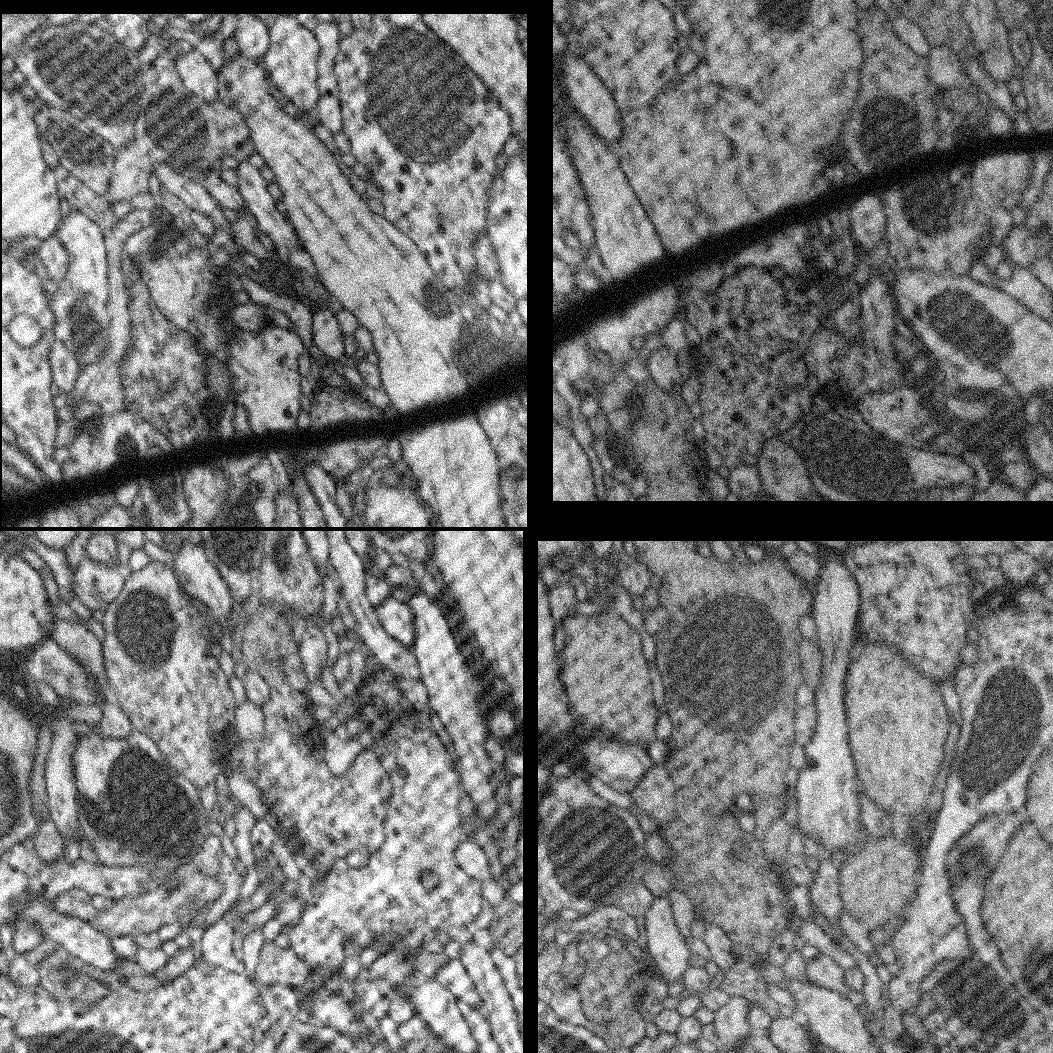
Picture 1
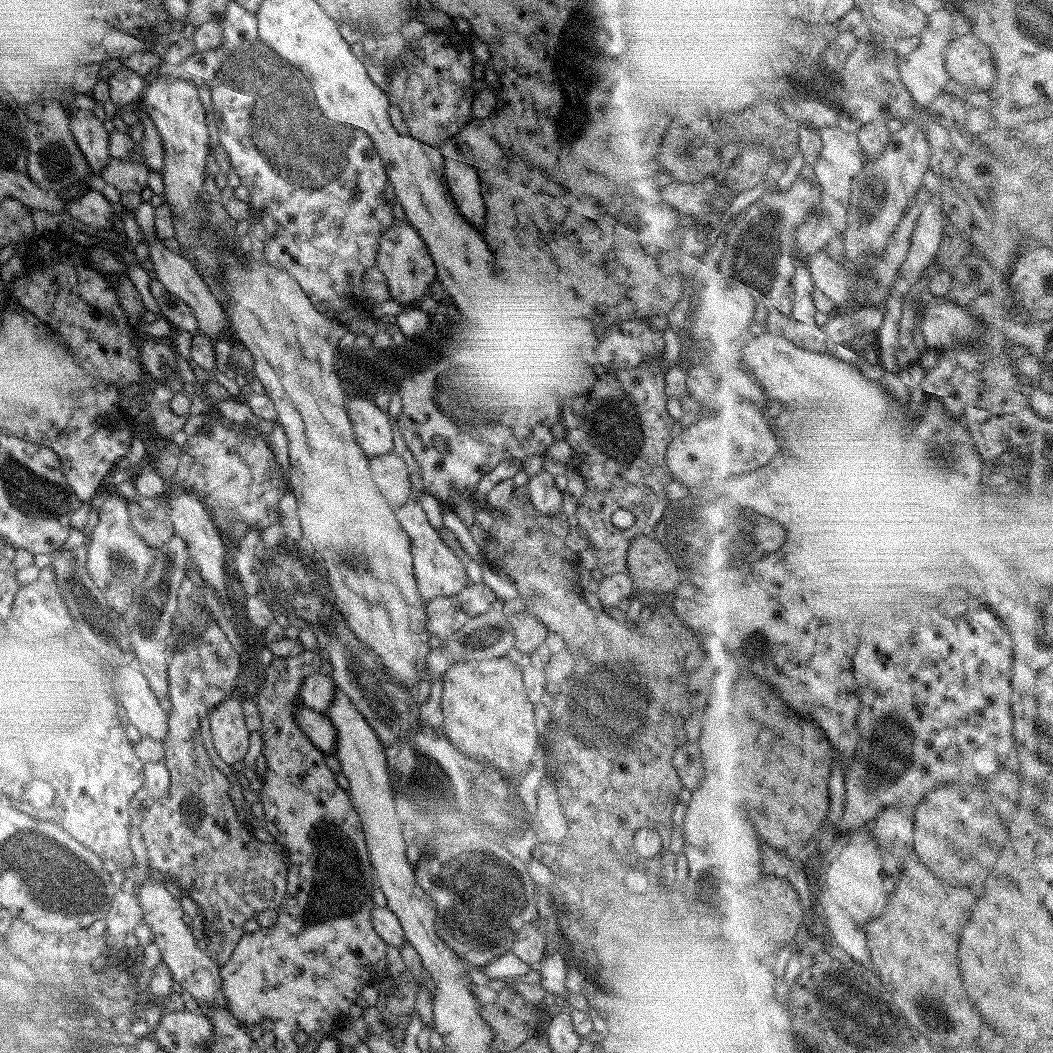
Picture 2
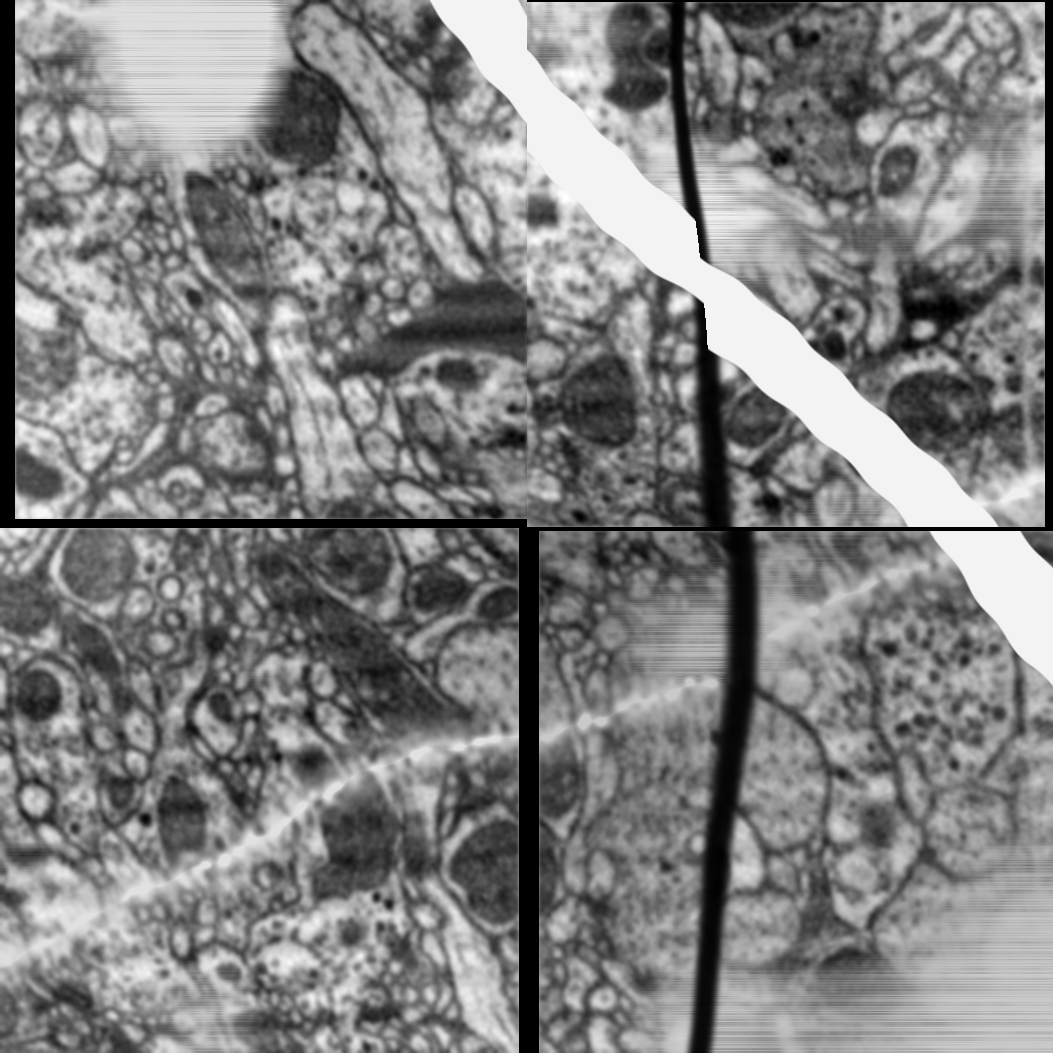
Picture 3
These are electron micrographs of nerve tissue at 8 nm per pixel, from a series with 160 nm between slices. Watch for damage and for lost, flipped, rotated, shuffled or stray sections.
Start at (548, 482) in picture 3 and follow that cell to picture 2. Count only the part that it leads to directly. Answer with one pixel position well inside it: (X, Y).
(548, 500)

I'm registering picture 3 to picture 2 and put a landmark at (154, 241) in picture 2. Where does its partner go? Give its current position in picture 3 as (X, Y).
(142, 220)

